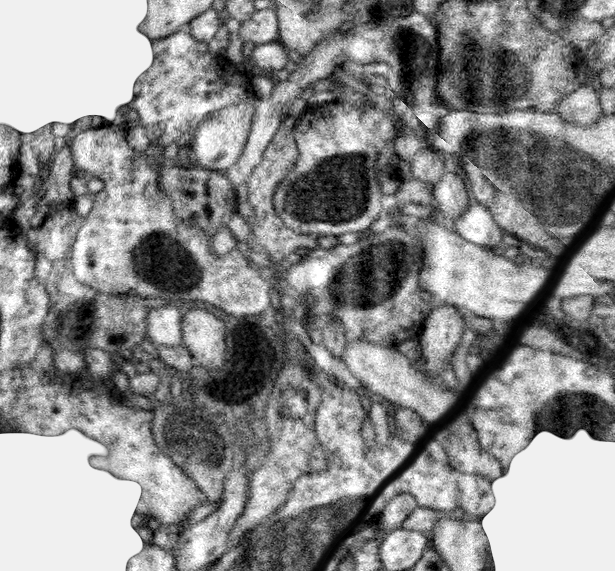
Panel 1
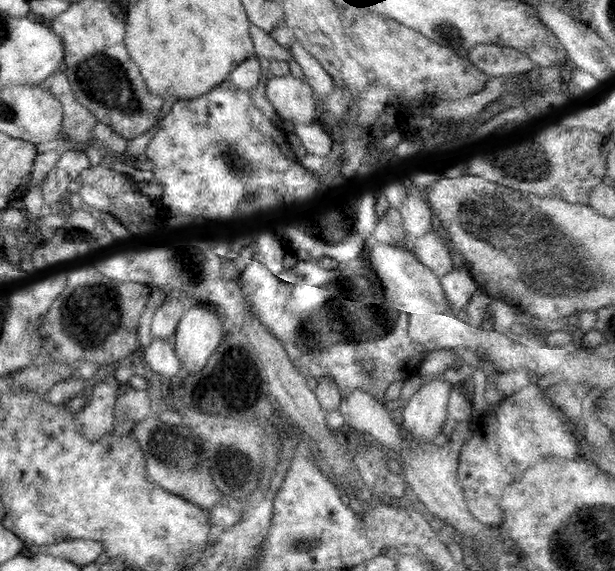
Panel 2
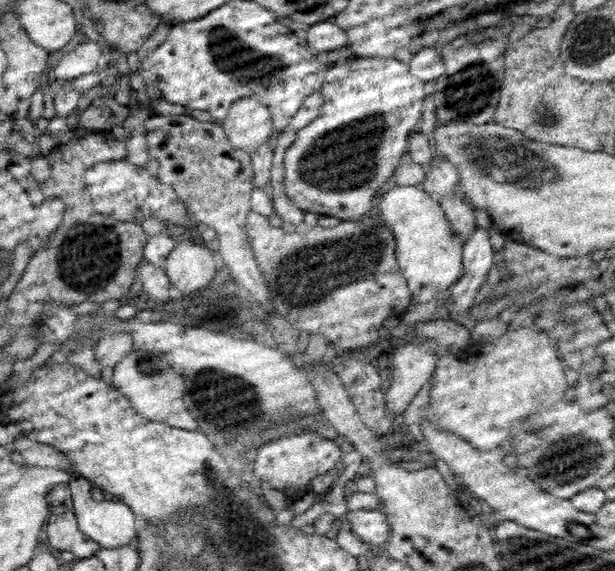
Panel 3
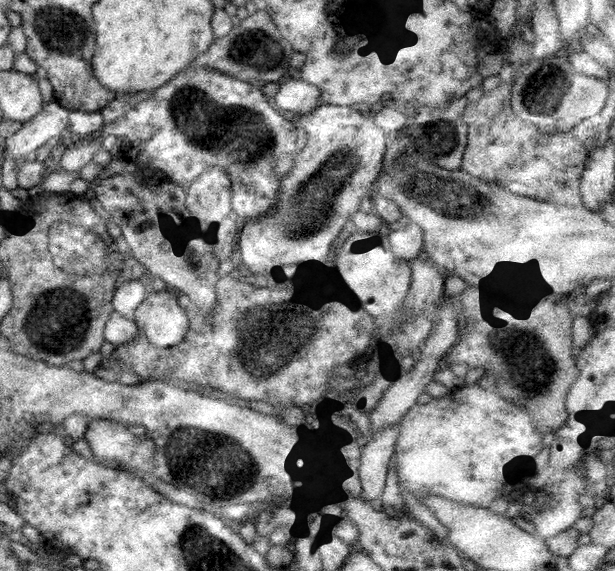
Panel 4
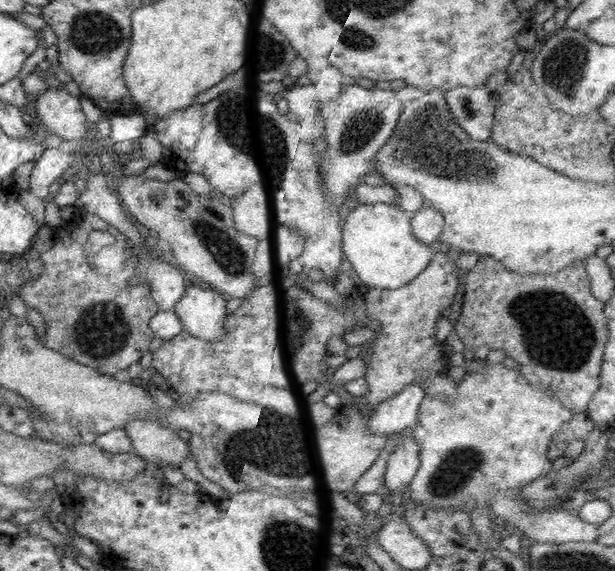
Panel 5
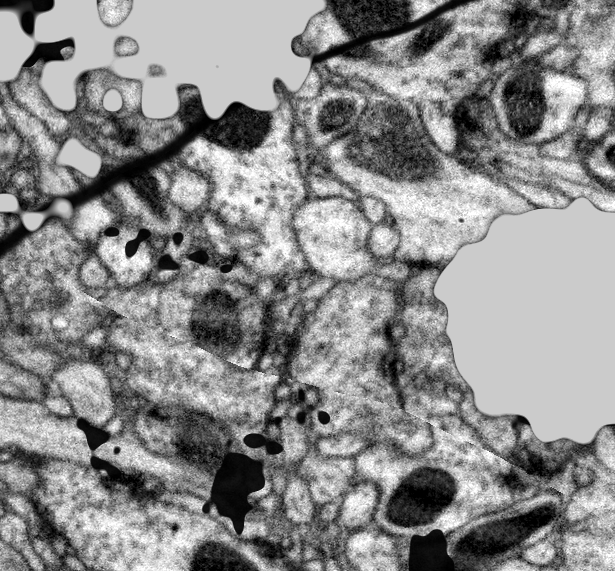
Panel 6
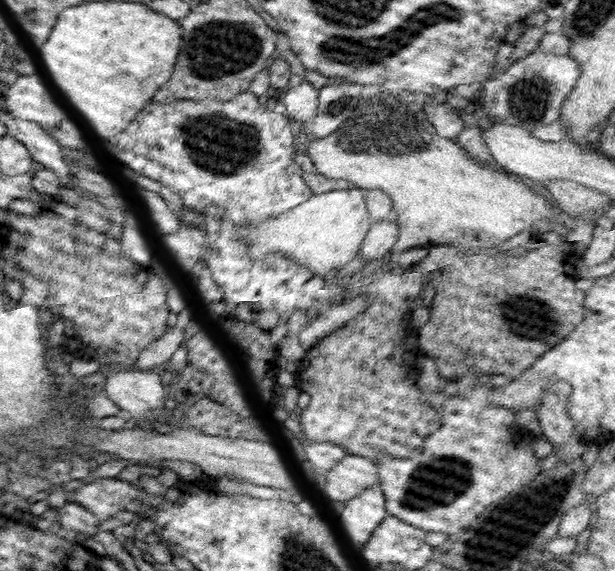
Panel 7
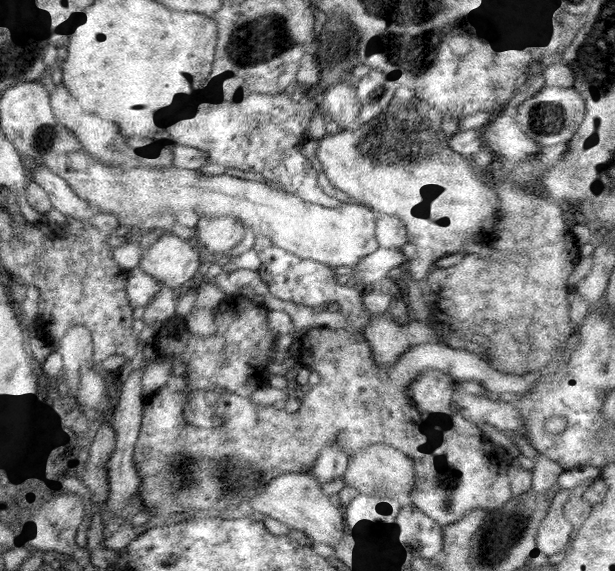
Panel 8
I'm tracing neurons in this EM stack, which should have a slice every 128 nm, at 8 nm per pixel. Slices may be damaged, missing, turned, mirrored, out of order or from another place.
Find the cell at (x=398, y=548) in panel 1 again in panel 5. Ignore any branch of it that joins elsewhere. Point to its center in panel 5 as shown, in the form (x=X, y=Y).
(x=411, y=554)

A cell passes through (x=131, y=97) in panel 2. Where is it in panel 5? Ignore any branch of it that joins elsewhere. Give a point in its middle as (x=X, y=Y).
(x=91, y=24)

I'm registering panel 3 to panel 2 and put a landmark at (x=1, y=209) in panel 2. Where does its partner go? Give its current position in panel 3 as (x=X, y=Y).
(x=15, y=112)

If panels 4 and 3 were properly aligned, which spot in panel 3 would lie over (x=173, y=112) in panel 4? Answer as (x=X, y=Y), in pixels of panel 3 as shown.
(x=208, y=53)

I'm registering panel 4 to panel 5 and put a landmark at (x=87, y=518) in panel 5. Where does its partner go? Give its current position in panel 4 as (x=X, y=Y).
(x=34, y=508)

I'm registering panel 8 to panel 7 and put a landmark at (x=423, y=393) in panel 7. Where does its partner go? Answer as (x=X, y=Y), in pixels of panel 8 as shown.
(x=431, y=387)

